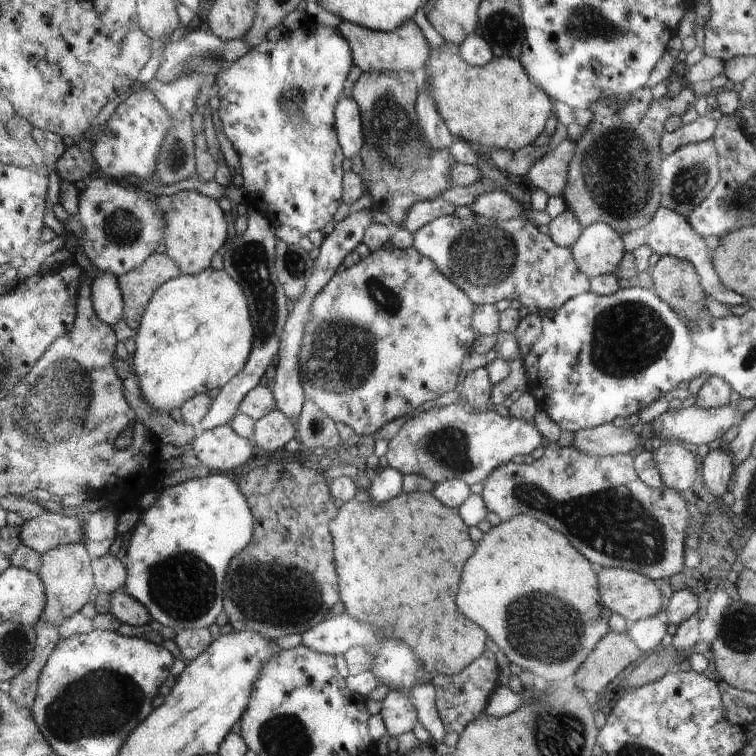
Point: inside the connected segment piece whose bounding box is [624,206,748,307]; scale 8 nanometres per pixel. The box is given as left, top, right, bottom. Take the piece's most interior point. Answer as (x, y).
(668, 233)

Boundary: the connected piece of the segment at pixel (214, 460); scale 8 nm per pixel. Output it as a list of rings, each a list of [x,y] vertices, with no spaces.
[[[230,423],[204,431],[197,437],[193,448],[200,462],[208,466],[211,472],[226,472],[226,470],[234,470],[240,464],[244,466],[252,458],[252,452],[254,452],[246,437],[242,438],[242,435],[233,429]]]

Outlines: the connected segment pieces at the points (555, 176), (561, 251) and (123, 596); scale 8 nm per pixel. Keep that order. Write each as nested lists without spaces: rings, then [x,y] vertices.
[[[574,141],[560,142],[536,161],[528,171],[526,183],[544,190],[549,196],[563,196],[569,182],[569,165],[573,160]]]
[[[470,215],[457,219],[440,216],[413,234],[413,247],[430,257],[438,270],[458,285],[474,305],[519,300],[529,314],[557,312],[570,299],[589,291],[590,278],[578,272],[572,248],[558,245],[548,234],[540,234],[530,218],[521,215],[508,221]]]
[[[124,588],[112,592],[113,609],[112,612],[120,618],[123,623],[130,623],[132,626],[146,626],[153,621],[150,609],[132,596]]]

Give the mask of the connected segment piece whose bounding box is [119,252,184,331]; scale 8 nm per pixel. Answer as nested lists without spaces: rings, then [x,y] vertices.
[[[165,252],[154,253],[140,268],[119,277],[126,303],[126,322],[139,331],[158,289],[183,274],[178,261]]]

